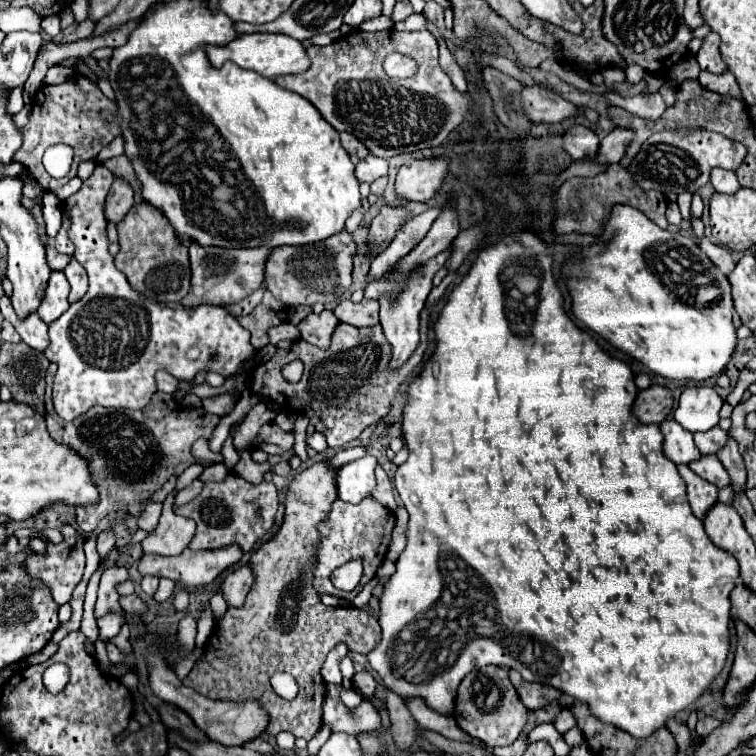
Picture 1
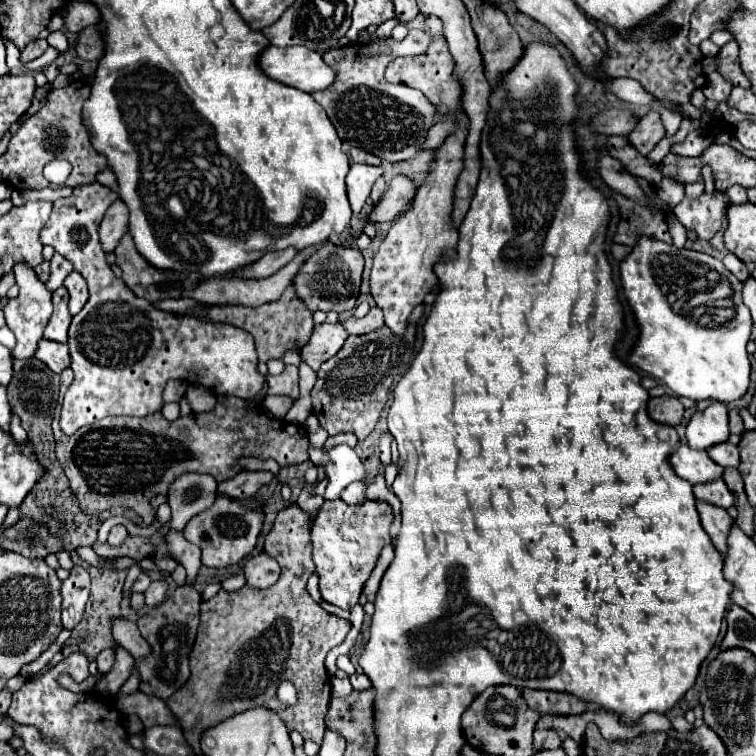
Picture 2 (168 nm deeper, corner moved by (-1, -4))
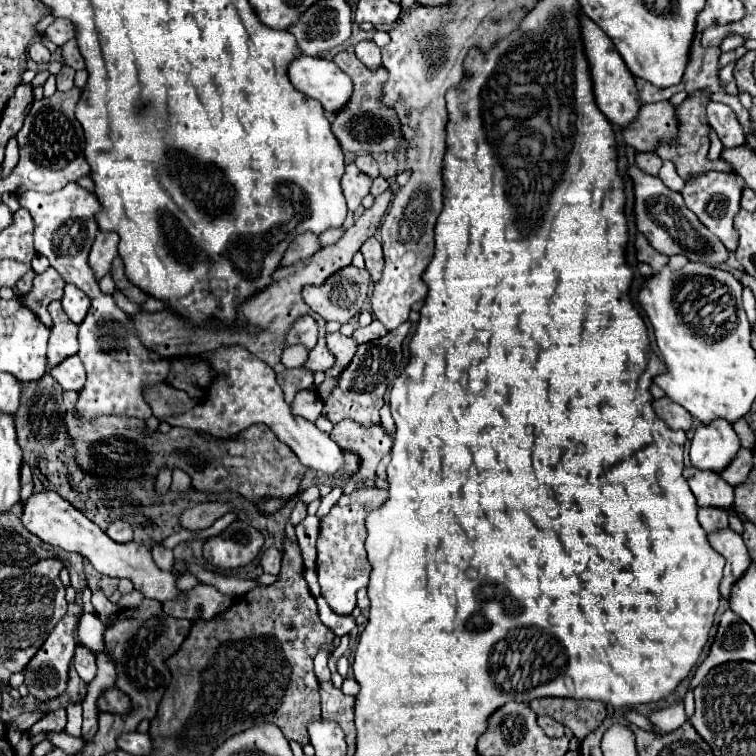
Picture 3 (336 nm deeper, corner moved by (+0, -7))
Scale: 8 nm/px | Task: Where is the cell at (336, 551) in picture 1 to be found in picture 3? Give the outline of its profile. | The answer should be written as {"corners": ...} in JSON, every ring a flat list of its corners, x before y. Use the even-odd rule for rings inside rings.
{"corners":[[361,488,353,494,343,494,327,516,321,518,317,538,317,574,321,596,337,614,351,614,355,608,355,592,369,584,371,564,365,552,365,518,371,510,377,510,387,500,387,490]]}

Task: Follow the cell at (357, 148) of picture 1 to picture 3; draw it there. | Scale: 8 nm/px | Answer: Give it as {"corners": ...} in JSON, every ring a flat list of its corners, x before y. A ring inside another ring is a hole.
{"corners":[[357,154,355,164,357,164,357,168,359,168,361,172,369,174,371,178,377,178,377,176,379,176,379,166,377,166,377,162,375,162,373,156,369,156,369,154]]}

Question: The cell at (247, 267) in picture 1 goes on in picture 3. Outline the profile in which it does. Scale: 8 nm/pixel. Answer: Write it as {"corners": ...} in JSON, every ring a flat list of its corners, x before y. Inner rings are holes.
{"corners":[[311,232,299,234,299,236,291,242,291,246,285,250,285,256,283,256,281,266,291,266,291,264,295,264,295,262,299,262,299,260,305,260,305,258,313,256,319,248,321,248,321,246,319,246,319,240,317,240,315,234,311,234]]}

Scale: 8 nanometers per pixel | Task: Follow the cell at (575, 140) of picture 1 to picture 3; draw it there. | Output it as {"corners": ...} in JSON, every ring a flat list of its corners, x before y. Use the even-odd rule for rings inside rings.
{"corners":[[629,166,627,174,633,180,633,192,635,192,633,212,635,212,637,228,649,238,651,246,657,252,663,252,667,256,687,254,691,262,703,262,709,266,721,266,727,260,727,248,683,204,683,196,679,192,669,190,657,176,649,176,641,172,637,166]]}

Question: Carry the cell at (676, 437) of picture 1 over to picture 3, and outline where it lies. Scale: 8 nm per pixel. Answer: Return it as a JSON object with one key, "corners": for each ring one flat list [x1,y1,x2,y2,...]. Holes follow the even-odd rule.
{"corners":[[687,466,683,470,683,476,691,488,691,492,697,498,699,506,719,506,719,508,731,508,733,506,733,488,723,482,721,474,715,474,713,470,699,470,695,466]]}

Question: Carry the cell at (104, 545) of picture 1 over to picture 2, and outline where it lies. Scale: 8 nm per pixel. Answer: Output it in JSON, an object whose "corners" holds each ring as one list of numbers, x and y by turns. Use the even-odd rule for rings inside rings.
{"corners":[[114,525,114,527,110,529,108,543,110,543,110,545,120,545,120,543,126,539,126,535,128,535,128,531,126,531,124,525]]}

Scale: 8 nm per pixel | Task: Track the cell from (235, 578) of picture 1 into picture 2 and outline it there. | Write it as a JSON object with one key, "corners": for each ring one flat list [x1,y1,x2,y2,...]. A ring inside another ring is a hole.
{"corners":[[260,553,246,563,244,573,246,573,248,585,264,589,264,587,270,587,272,583,276,583,276,579,280,575,280,567,274,557,270,557,268,553]]}

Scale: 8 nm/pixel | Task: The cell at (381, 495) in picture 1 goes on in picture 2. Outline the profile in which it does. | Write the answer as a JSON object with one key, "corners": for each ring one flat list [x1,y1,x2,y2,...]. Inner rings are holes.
{"corners":[[356,481,356,483,350,483,342,493,340,493,340,499,344,499,346,503,354,503,354,501,364,501,364,483,362,481]]}

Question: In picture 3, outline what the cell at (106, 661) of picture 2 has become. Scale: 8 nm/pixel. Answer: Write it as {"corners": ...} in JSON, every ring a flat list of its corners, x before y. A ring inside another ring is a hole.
{"corners":[[83,646,75,648,75,670,79,672,79,676,89,684,95,674,97,674,97,664,95,664,95,654]]}

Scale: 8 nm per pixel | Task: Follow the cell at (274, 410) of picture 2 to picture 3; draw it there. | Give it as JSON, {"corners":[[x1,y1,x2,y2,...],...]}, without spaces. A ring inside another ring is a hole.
{"corners":[[301,390,291,404,291,412,301,418,307,418,309,422,315,422,321,416,321,408,323,408,321,398,309,390]]}

